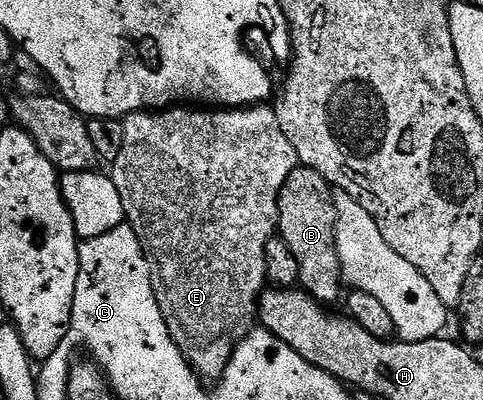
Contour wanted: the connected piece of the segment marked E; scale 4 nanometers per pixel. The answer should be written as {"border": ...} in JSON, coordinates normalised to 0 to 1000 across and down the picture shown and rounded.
{"border":[[[555,260],[503,270],[342,270],[321,280],[267,285],[255,298],[255,310],[253,383],[244,388],[244,400],[228,410],[228,440],[236,450],[236,470],[244,470],[244,490],[253,490],[263,563],[286,590],[298,623],[298,648],[315,673],[315,718],[335,780],[335,800],[360,860],[369,860],[377,890],[416,948],[451,950],[468,930],[491,860],[532,813],[534,758],[555,705],[551,610],[559,595],[573,593],[584,460],[592,460],[592,440],[600,440],[600,430],[609,430],[621,413],[621,395],[609,380],[609,360],[592,350],[569,273]]]}

